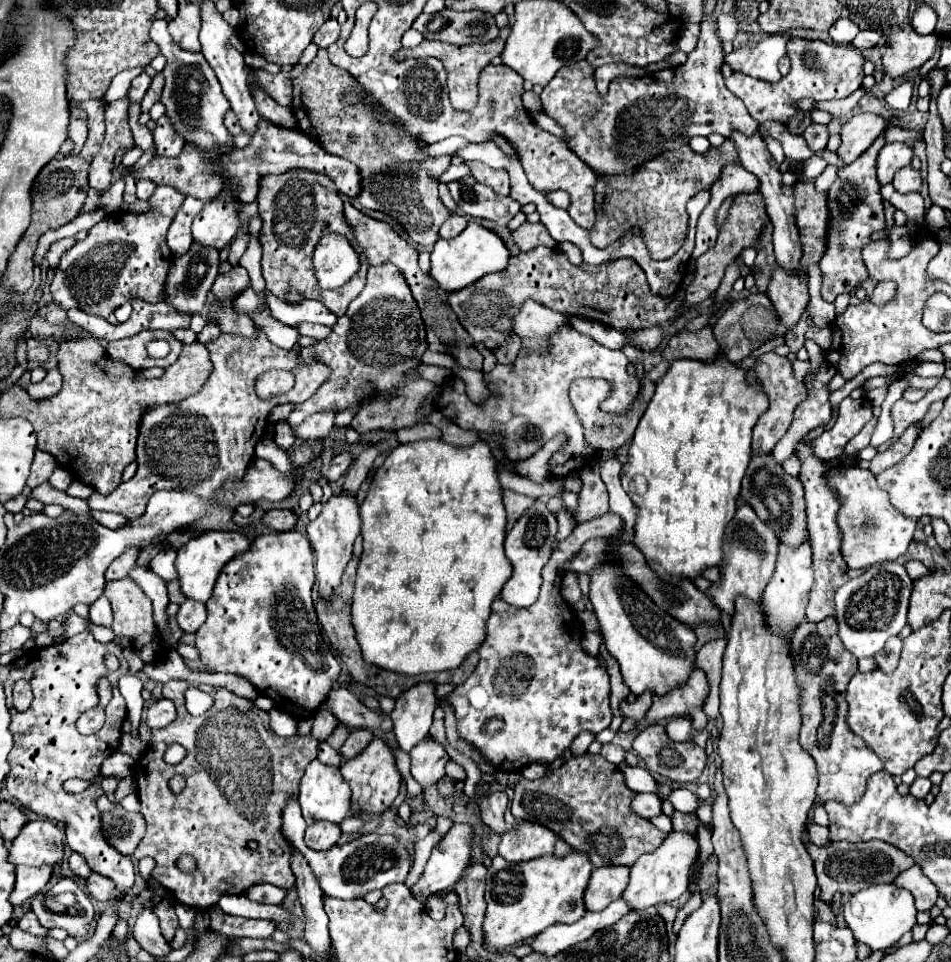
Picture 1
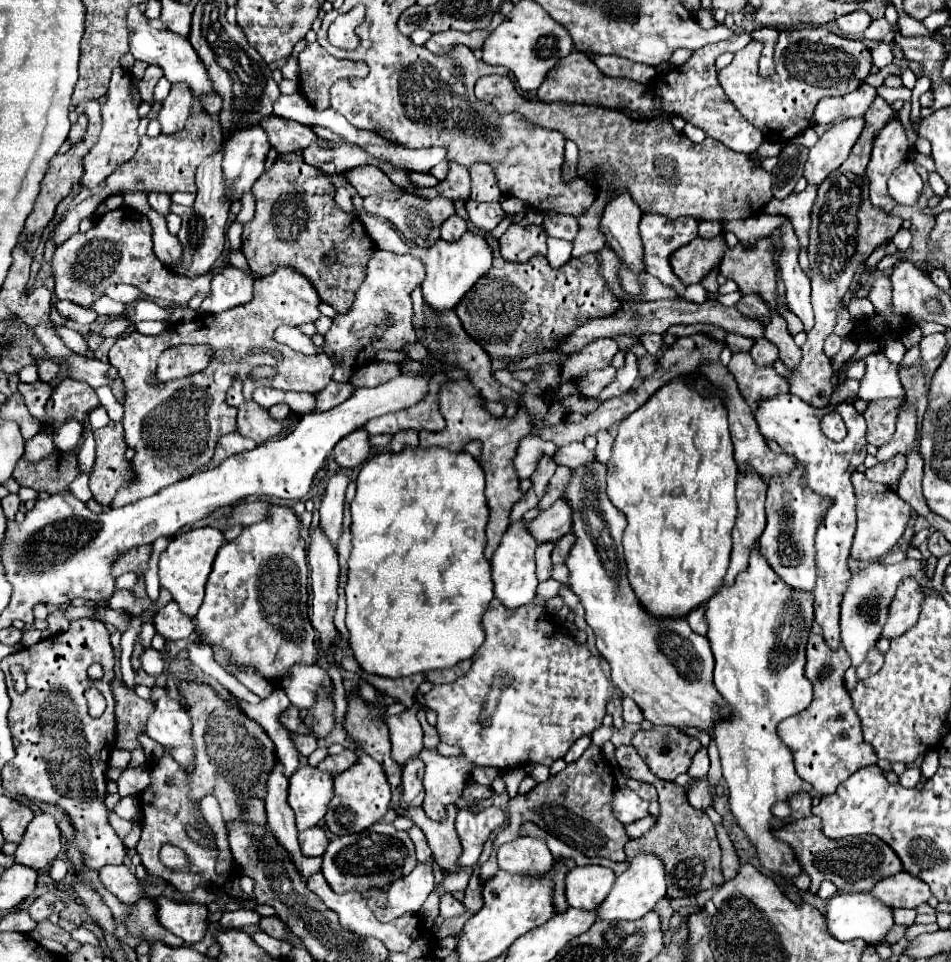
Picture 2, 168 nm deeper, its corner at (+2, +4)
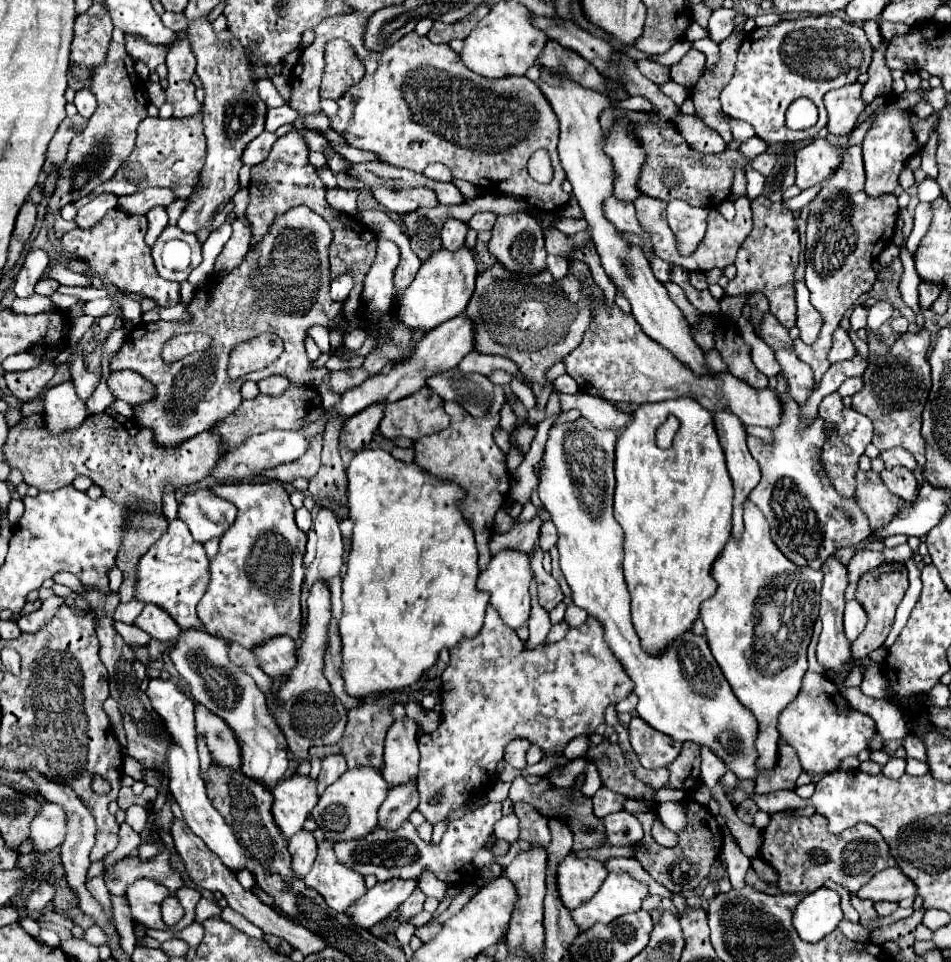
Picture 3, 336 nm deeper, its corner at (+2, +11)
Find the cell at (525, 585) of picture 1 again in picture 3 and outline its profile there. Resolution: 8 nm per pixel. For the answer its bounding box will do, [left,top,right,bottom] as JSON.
[477,552,531,630]

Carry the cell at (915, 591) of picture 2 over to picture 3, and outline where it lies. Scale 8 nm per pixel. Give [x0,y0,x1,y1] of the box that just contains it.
[851,562,907,660]

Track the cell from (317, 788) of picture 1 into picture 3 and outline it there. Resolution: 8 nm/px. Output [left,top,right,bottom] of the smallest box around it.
[273,776,317,838]

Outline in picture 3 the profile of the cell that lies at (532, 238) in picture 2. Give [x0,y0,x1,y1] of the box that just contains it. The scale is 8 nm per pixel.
[487,212,545,274]

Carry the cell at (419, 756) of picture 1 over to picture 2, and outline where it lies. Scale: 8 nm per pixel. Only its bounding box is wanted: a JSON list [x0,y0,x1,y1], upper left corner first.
[403,755,425,805]

